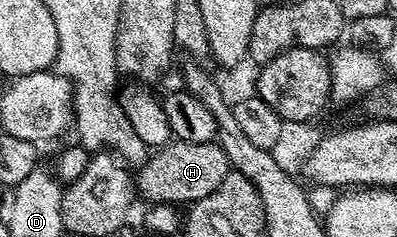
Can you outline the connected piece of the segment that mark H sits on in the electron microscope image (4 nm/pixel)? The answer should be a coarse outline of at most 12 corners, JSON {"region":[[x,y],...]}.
{"region":[[175,140],[134,177],[146,202],[191,205],[223,182],[217,142]]}

